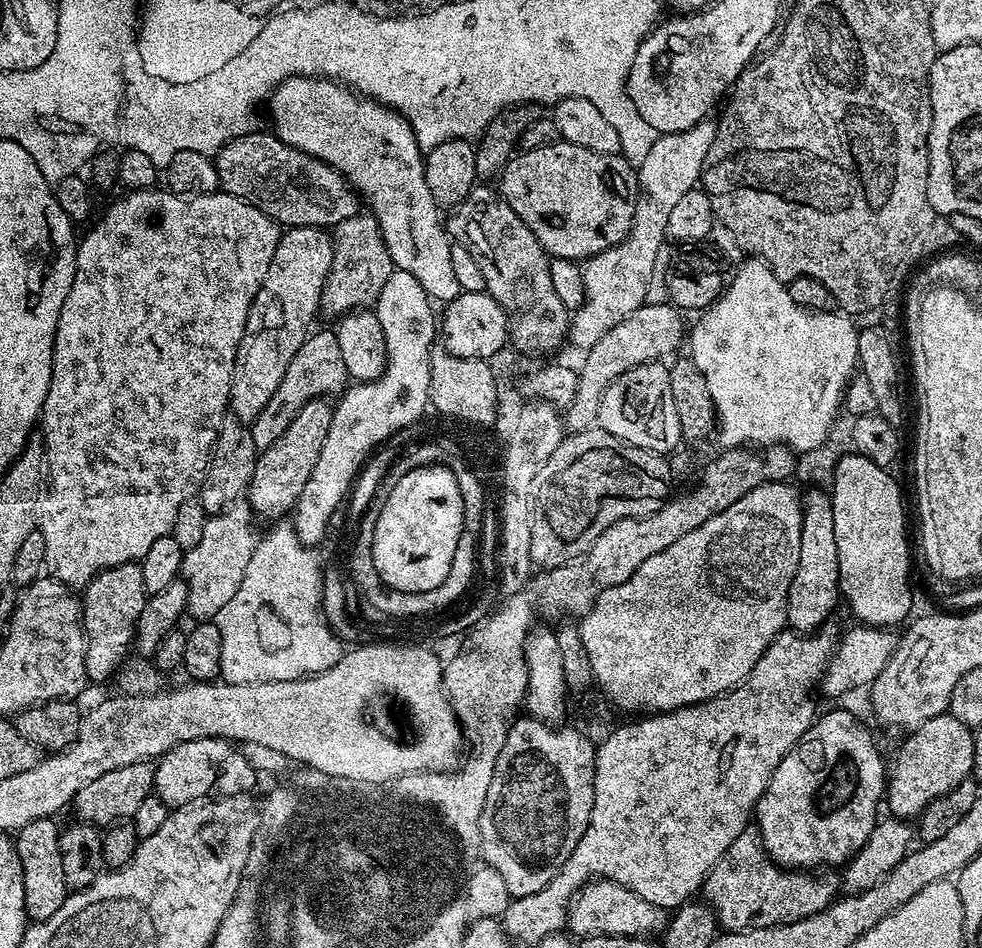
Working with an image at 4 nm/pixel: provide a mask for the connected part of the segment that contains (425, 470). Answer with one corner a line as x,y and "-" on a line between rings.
430,464
410,468
396,483
394,490
390,490
390,498
386,498
386,502
379,505
376,520
380,523
380,528
374,528
376,564
380,564
384,580
394,585
394,590
426,591
438,582
443,573
450,572
447,564
452,561
452,548
460,533
460,494
461,490
456,488
455,474
449,472
443,464

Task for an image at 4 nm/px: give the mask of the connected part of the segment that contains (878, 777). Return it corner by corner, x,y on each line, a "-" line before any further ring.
828,712
825,716
823,713
817,715
816,719
812,721
811,726
806,730
806,734
802,734
802,738
797,744
784,755
782,762
778,762
778,766
772,772
770,779
768,779
768,785
762,794
762,798
756,803
754,824
757,824
755,827
758,829
760,843
764,845
765,854
775,864
780,865
781,868
789,870
816,870
821,866
843,866
852,859
852,855
855,852
862,850
866,838
870,838
870,830
874,830
878,819
876,811
882,808
882,801
885,799
885,796
886,760
884,764
879,750
876,749
875,742
872,741
871,734
848,712

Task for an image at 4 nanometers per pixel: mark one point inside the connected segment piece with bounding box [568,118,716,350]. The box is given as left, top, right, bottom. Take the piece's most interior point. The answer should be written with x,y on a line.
616,280

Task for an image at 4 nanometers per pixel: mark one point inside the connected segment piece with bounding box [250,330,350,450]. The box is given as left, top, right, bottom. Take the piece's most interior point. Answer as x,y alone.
317,370

